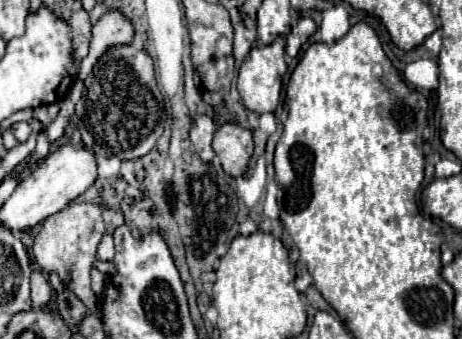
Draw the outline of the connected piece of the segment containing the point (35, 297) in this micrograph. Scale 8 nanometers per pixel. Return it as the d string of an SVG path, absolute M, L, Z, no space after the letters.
M39 269L31 271L31 301L33 301L33 307L39 309L39 307L47 305L51 301L51 295L53 295L53 289L51 289L47 277L43 275L43 271L39 271Z

